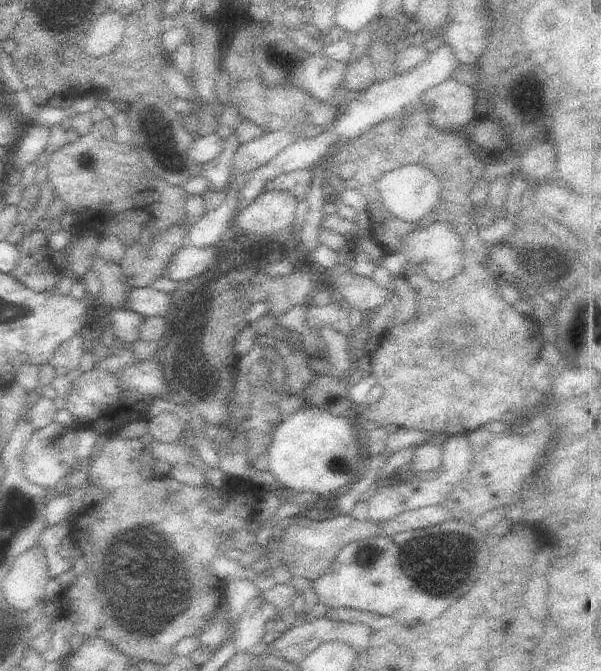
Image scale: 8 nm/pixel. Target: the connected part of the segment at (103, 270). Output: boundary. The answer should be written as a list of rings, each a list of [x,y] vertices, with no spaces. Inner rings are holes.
[[[100,253],[93,256],[92,262],[102,285],[100,301],[110,311],[125,308],[126,297],[132,286],[125,282],[120,265],[107,261]]]

